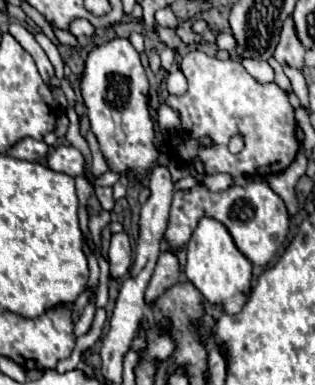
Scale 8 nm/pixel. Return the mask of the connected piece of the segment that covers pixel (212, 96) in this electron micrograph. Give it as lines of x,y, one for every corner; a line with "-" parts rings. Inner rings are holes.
191,50
181,60
181,72
189,82
189,90
183,96
169,96
167,104
181,114
183,134
179,144
175,142
175,150
183,162
199,158
205,162
207,174
227,172
231,176
271,176
293,162
299,140
295,138
293,106
285,90
275,82
257,82
239,62
211,58
199,50
-
201,136
211,136
215,146
203,148
199,144
-
233,136
241,136
245,142
239,154
231,154
227,148

